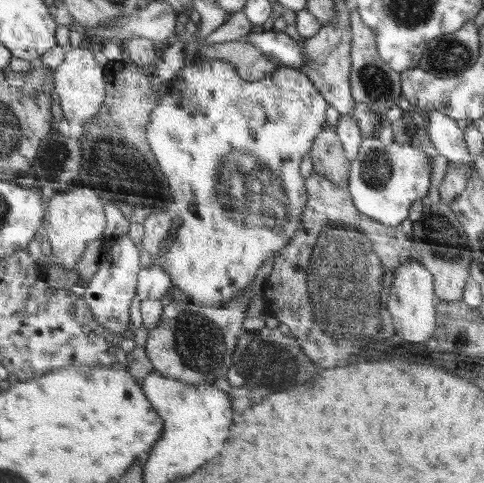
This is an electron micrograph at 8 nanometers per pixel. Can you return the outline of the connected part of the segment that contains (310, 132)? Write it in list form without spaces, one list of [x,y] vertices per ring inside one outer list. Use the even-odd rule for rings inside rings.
[[[196,58],[194,67],[183,67],[179,73],[167,84],[165,97],[161,98],[158,106],[152,114],[153,122],[148,127],[148,140],[150,140],[150,148],[157,158],[160,170],[167,177],[167,185],[170,186],[170,202],[163,212],[159,215],[150,215],[142,223],[144,226],[144,238],[140,242],[143,248],[149,252],[152,264],[161,266],[169,276],[173,285],[189,298],[189,302],[199,306],[219,307],[225,303],[231,302],[239,294],[241,289],[251,286],[255,275],[259,273],[259,269],[263,268],[264,261],[269,257],[277,257],[278,251],[281,251],[285,245],[292,241],[294,234],[297,233],[303,222],[303,209],[307,206],[307,188],[306,179],[299,172],[299,165],[302,158],[309,152],[314,139],[323,131],[325,126],[325,110],[329,108],[329,102],[324,98],[323,94],[314,85],[311,78],[307,77],[303,71],[299,72],[299,68],[281,65],[277,74],[271,77],[263,78],[255,82],[247,82],[243,79],[231,63],[221,60],[207,60],[207,58]],[[179,222],[179,226],[175,228],[173,234],[173,242],[166,252],[160,250],[161,243],[167,237],[167,233],[173,230],[173,224]]]

